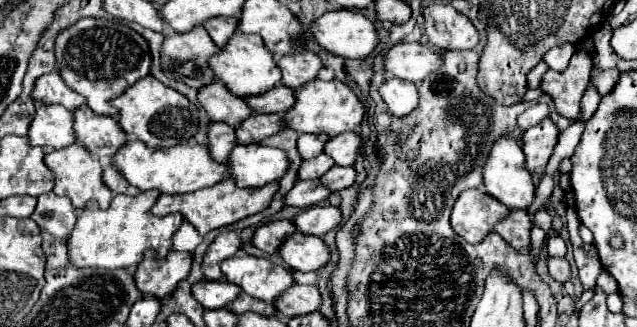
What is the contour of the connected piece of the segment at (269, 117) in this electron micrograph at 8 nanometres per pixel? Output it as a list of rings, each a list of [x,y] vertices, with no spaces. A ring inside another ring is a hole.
[[[251,114],[241,122],[235,130],[239,144],[257,144],[265,136],[273,136],[285,128],[283,118],[279,114]]]

